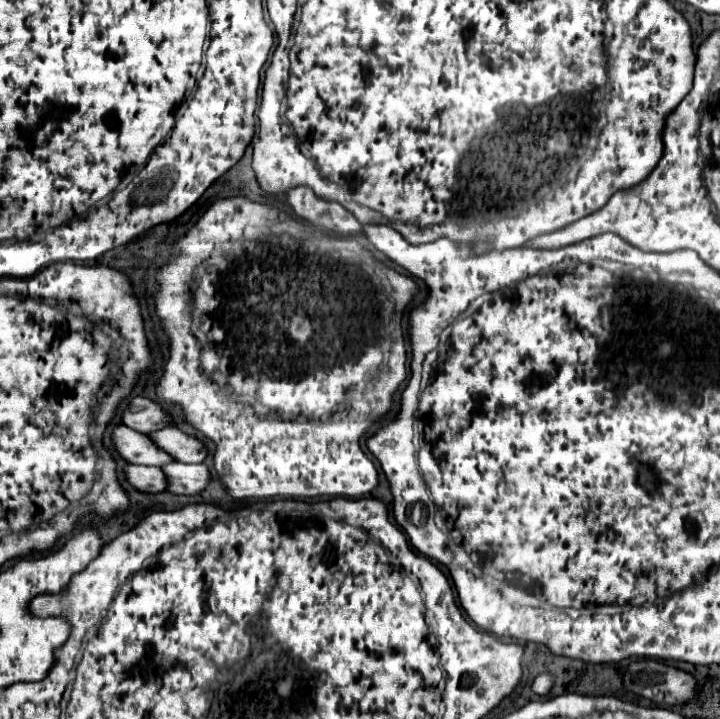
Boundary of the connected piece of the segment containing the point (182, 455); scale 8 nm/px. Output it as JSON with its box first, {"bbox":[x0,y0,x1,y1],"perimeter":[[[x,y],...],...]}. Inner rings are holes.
{"bbox":[150,427,208,463],"perimeter":[[[176,427],[160,429],[150,437],[156,441],[156,445],[160,445],[160,449],[164,449],[176,461],[182,461],[182,463],[202,463],[208,455],[208,449],[200,439],[186,435]]]}

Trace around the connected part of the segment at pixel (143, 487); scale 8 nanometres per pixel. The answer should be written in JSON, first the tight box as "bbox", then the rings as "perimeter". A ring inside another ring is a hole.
{"bbox":[126,465,168,493],"perimeter":[[[130,465],[126,467],[128,481],[144,493],[162,493],[168,487],[168,481],[160,467],[144,467],[144,465]]]}

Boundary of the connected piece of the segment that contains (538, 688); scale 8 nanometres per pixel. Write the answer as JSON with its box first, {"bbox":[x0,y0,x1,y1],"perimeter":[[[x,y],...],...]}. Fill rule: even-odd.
{"bbox":[532,673,552,695],"perimeter":[[[550,673],[538,675],[538,677],[534,679],[534,683],[532,683],[532,691],[538,693],[538,695],[548,695],[550,687],[552,687],[552,675],[550,675]]]}

